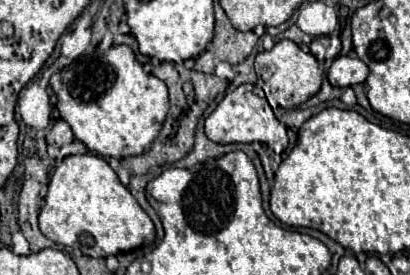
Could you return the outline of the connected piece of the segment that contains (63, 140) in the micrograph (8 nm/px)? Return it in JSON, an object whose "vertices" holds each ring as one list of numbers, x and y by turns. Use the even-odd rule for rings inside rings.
{"vertices":[[57,120,47,136,51,136,57,146,65,146,65,144,71,144,71,142,73,142,73,130,71,130,71,126,69,126,67,122,63,122,63,120]]}

